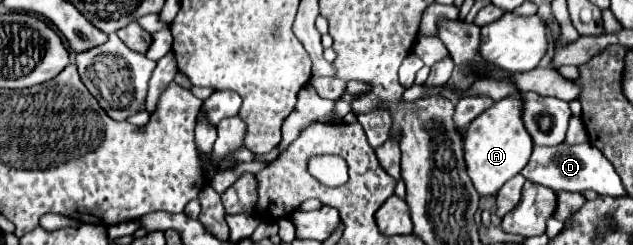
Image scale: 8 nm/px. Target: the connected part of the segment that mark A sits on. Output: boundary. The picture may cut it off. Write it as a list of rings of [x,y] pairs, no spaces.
[[[518,93],[496,101],[464,131],[466,171],[480,197],[496,195],[508,179],[512,179],[524,169],[524,165],[530,159],[530,153],[532,153],[532,139],[522,123],[522,107]]]

